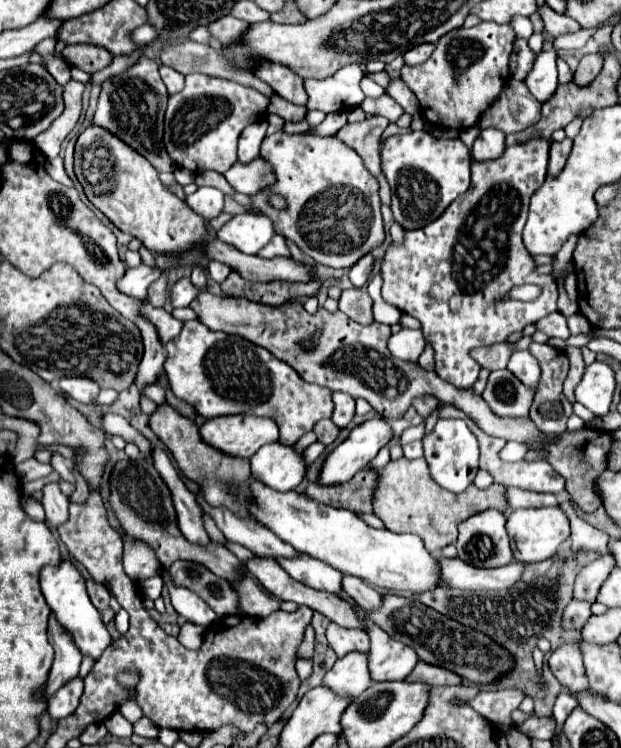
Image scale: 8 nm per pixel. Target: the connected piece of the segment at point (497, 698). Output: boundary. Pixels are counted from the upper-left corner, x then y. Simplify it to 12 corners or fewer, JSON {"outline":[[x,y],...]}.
{"outline":[[483,690],[471,706],[505,732],[525,692]]}

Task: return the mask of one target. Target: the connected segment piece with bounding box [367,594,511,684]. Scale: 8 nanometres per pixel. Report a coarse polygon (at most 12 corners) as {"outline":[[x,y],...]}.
{"outline":[[385,594],[367,614],[419,660],[475,684],[509,652],[415,598]]}

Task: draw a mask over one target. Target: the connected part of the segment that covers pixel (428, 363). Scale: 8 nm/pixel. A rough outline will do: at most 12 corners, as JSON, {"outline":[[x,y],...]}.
{"outline":[[431,344],[425,347],[418,364],[425,370],[435,367],[434,350]]}

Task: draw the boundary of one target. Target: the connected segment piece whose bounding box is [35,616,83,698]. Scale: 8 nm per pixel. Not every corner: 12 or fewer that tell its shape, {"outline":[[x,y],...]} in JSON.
{"outline":[[49,620],[55,660],[37,698],[49,698],[75,678],[83,656],[71,636]]}

